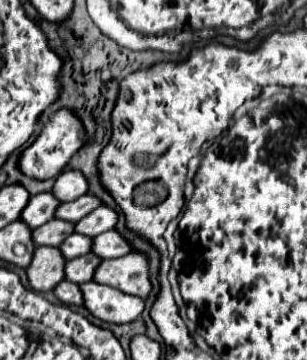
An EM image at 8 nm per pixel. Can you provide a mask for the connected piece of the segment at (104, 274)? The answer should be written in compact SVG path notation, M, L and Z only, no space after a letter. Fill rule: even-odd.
M129 252L121 258L103 260L95 272L95 282L139 298L147 298L153 290L149 280L149 256L143 252Z

